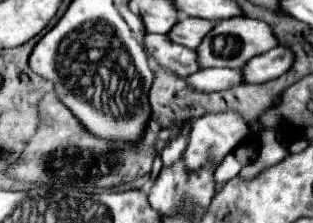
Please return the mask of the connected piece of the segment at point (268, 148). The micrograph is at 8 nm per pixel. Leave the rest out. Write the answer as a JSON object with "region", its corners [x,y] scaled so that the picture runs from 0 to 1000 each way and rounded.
{"region":[[[837,583],[831,610],[837,610],[837,682],[831,682],[831,700],[824,700],[805,735],[792,735],[792,744],[780,744],[780,753],[767,762],[760,798],[773,798],[773,807],[799,807],[818,771],[837,771],[837,762],[875,744],[882,726],[907,717],[907,709],[927,691],[917,659],[895,655],[895,646],[882,637],[875,592]]]}

